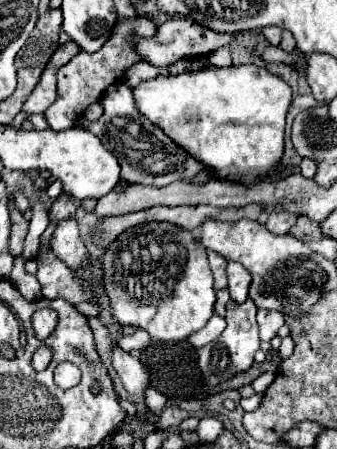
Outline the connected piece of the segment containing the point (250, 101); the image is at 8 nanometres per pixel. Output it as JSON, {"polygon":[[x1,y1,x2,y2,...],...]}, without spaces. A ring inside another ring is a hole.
{"polygon":[[229,66,205,68,197,72,183,72,177,76,157,76,133,88,135,104,147,110,147,120,159,126,177,146,185,148,205,168,211,168,219,180,241,182,253,186,275,170,285,152,285,118,291,106,291,86,279,76,267,72,263,66]]}

